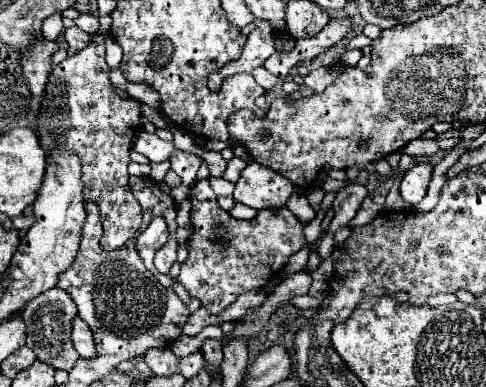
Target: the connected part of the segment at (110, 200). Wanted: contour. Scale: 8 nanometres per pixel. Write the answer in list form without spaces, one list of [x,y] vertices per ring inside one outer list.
[[[94,34],[94,40],[80,50],[76,56],[66,58],[62,64],[54,66],[50,74],[50,82],[46,88],[46,96],[42,102],[42,110],[38,116],[38,138],[44,150],[52,148],[68,148],[78,154],[82,160],[82,182],[84,182],[84,198],[86,202],[96,202],[102,210],[102,248],[116,250],[124,246],[134,232],[142,224],[142,210],[136,202],[130,186],[128,186],[128,164],[130,164],[130,146],[132,136],[140,130],[140,102],[138,100],[124,100],[112,90],[112,82],[108,78],[108,64],[104,60],[104,36]]]

